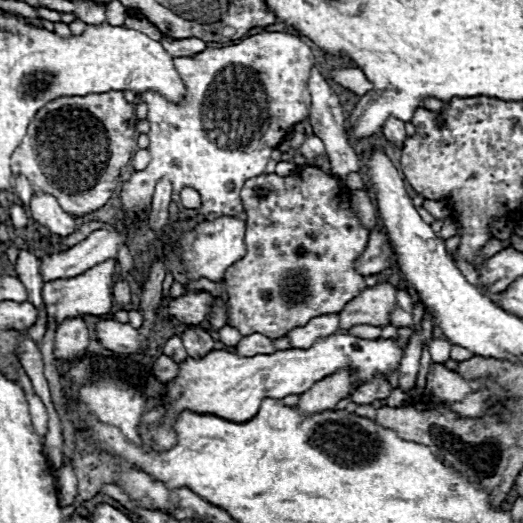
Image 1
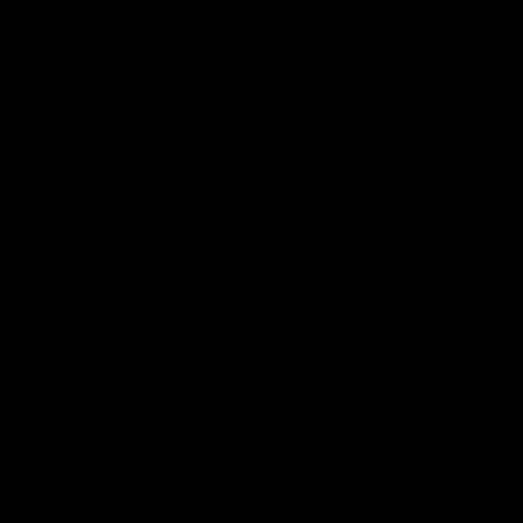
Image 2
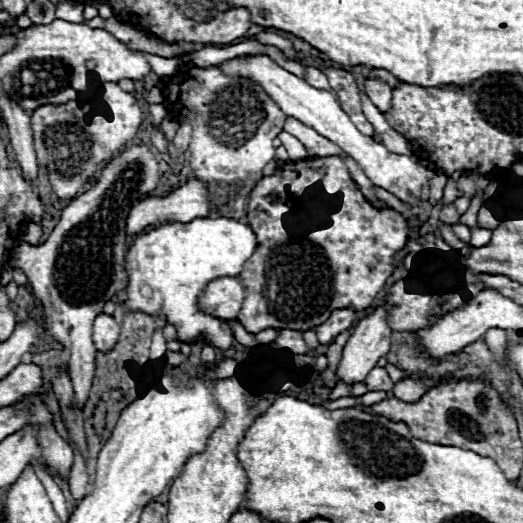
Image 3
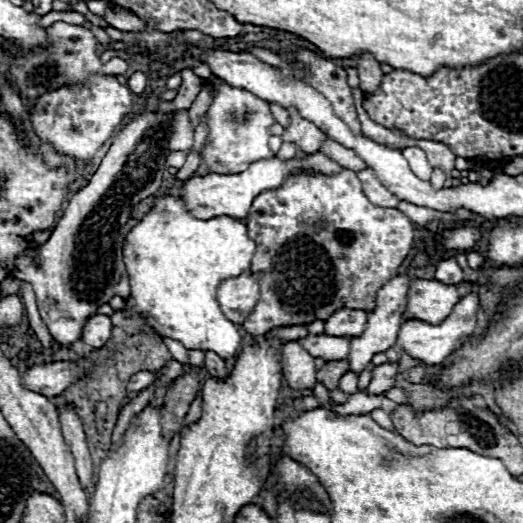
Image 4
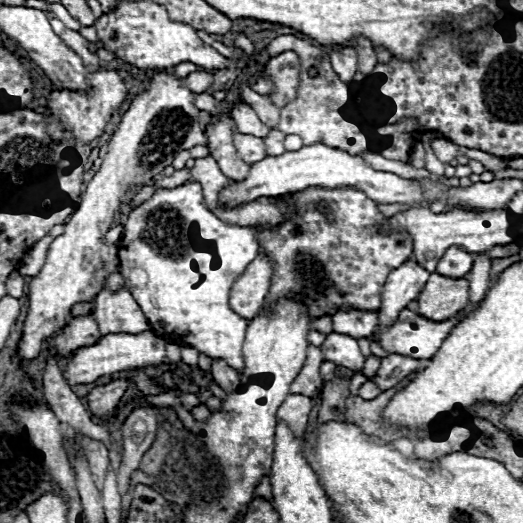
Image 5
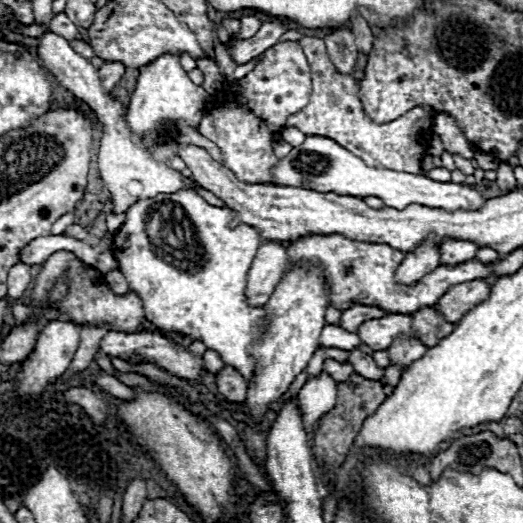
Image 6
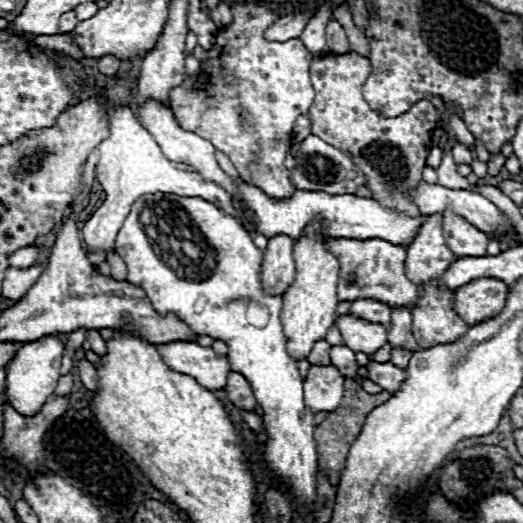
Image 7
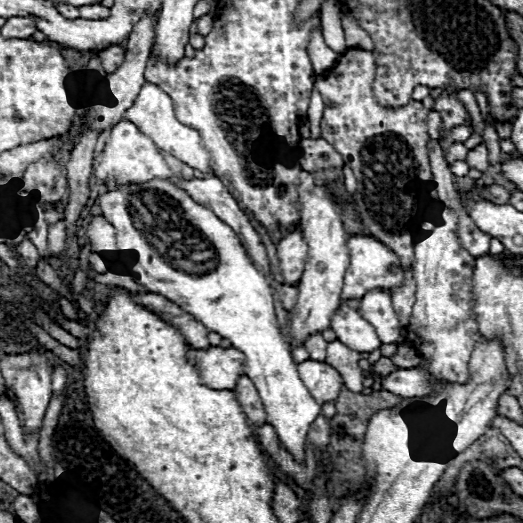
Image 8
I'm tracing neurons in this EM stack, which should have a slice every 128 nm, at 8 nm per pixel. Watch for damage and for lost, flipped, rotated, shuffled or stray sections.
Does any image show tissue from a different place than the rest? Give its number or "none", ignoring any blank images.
none

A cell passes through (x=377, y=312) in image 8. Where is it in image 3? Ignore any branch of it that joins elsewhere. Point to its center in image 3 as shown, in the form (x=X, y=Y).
(x=341, y=320)

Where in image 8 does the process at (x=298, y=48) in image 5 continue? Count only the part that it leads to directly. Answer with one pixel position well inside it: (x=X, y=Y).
(x=387, y=146)

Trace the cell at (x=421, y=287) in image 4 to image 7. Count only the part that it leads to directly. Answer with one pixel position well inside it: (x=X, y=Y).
(x=480, y=300)

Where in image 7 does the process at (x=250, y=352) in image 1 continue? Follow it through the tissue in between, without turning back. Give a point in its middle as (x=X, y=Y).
(x=384, y=374)

